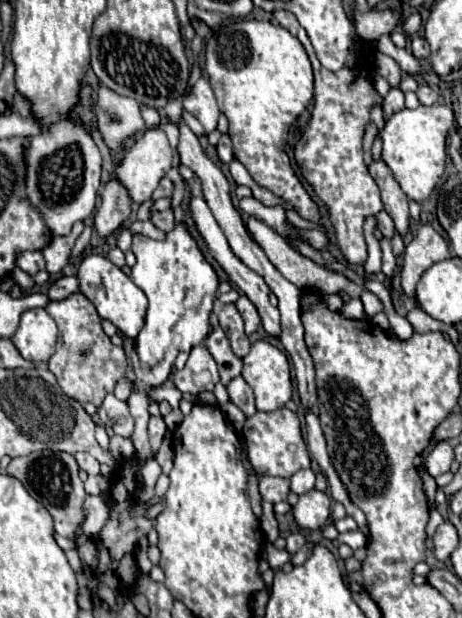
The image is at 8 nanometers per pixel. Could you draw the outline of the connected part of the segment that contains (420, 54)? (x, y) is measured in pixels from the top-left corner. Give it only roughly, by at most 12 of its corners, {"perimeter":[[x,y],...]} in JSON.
{"perimeter":[[412,37],[410,47],[416,59],[430,55],[426,39]]}

